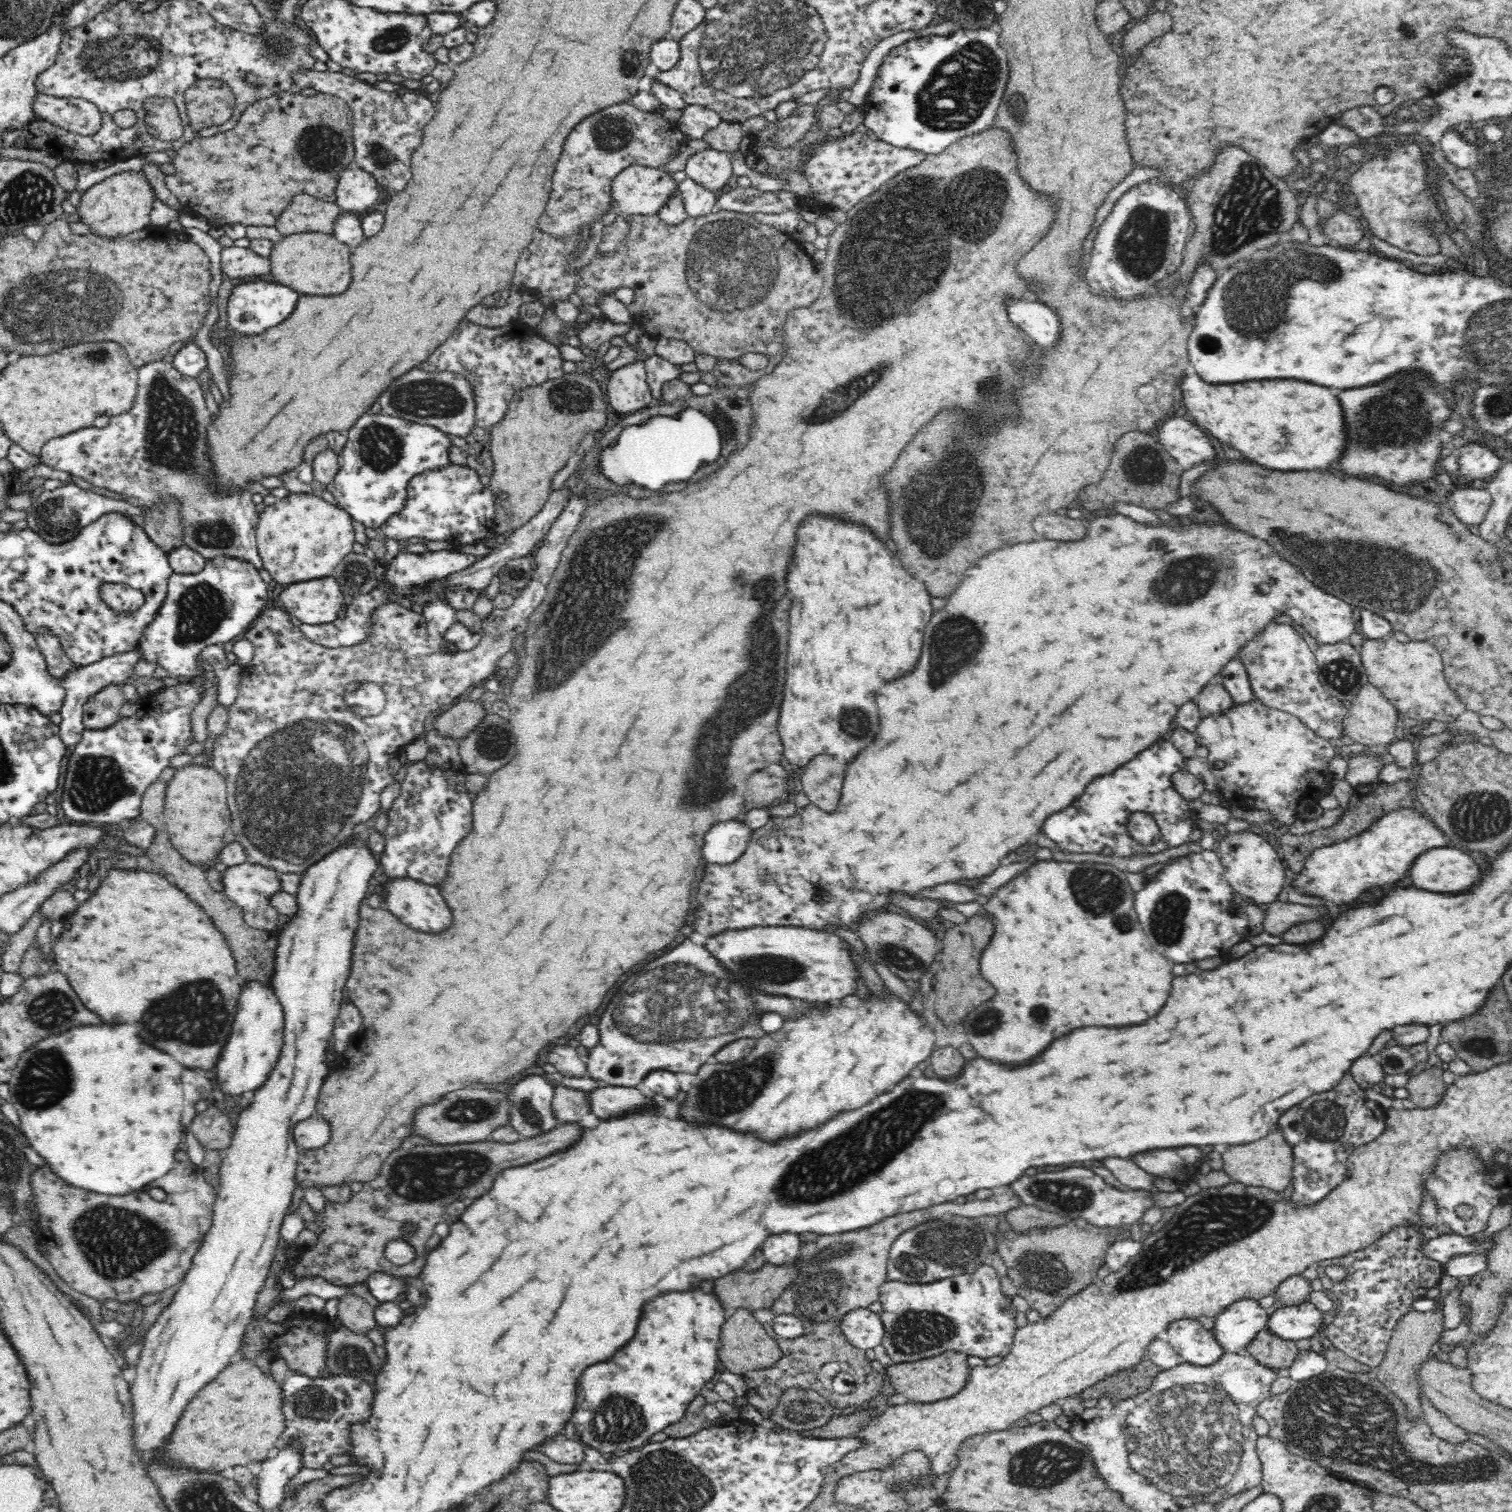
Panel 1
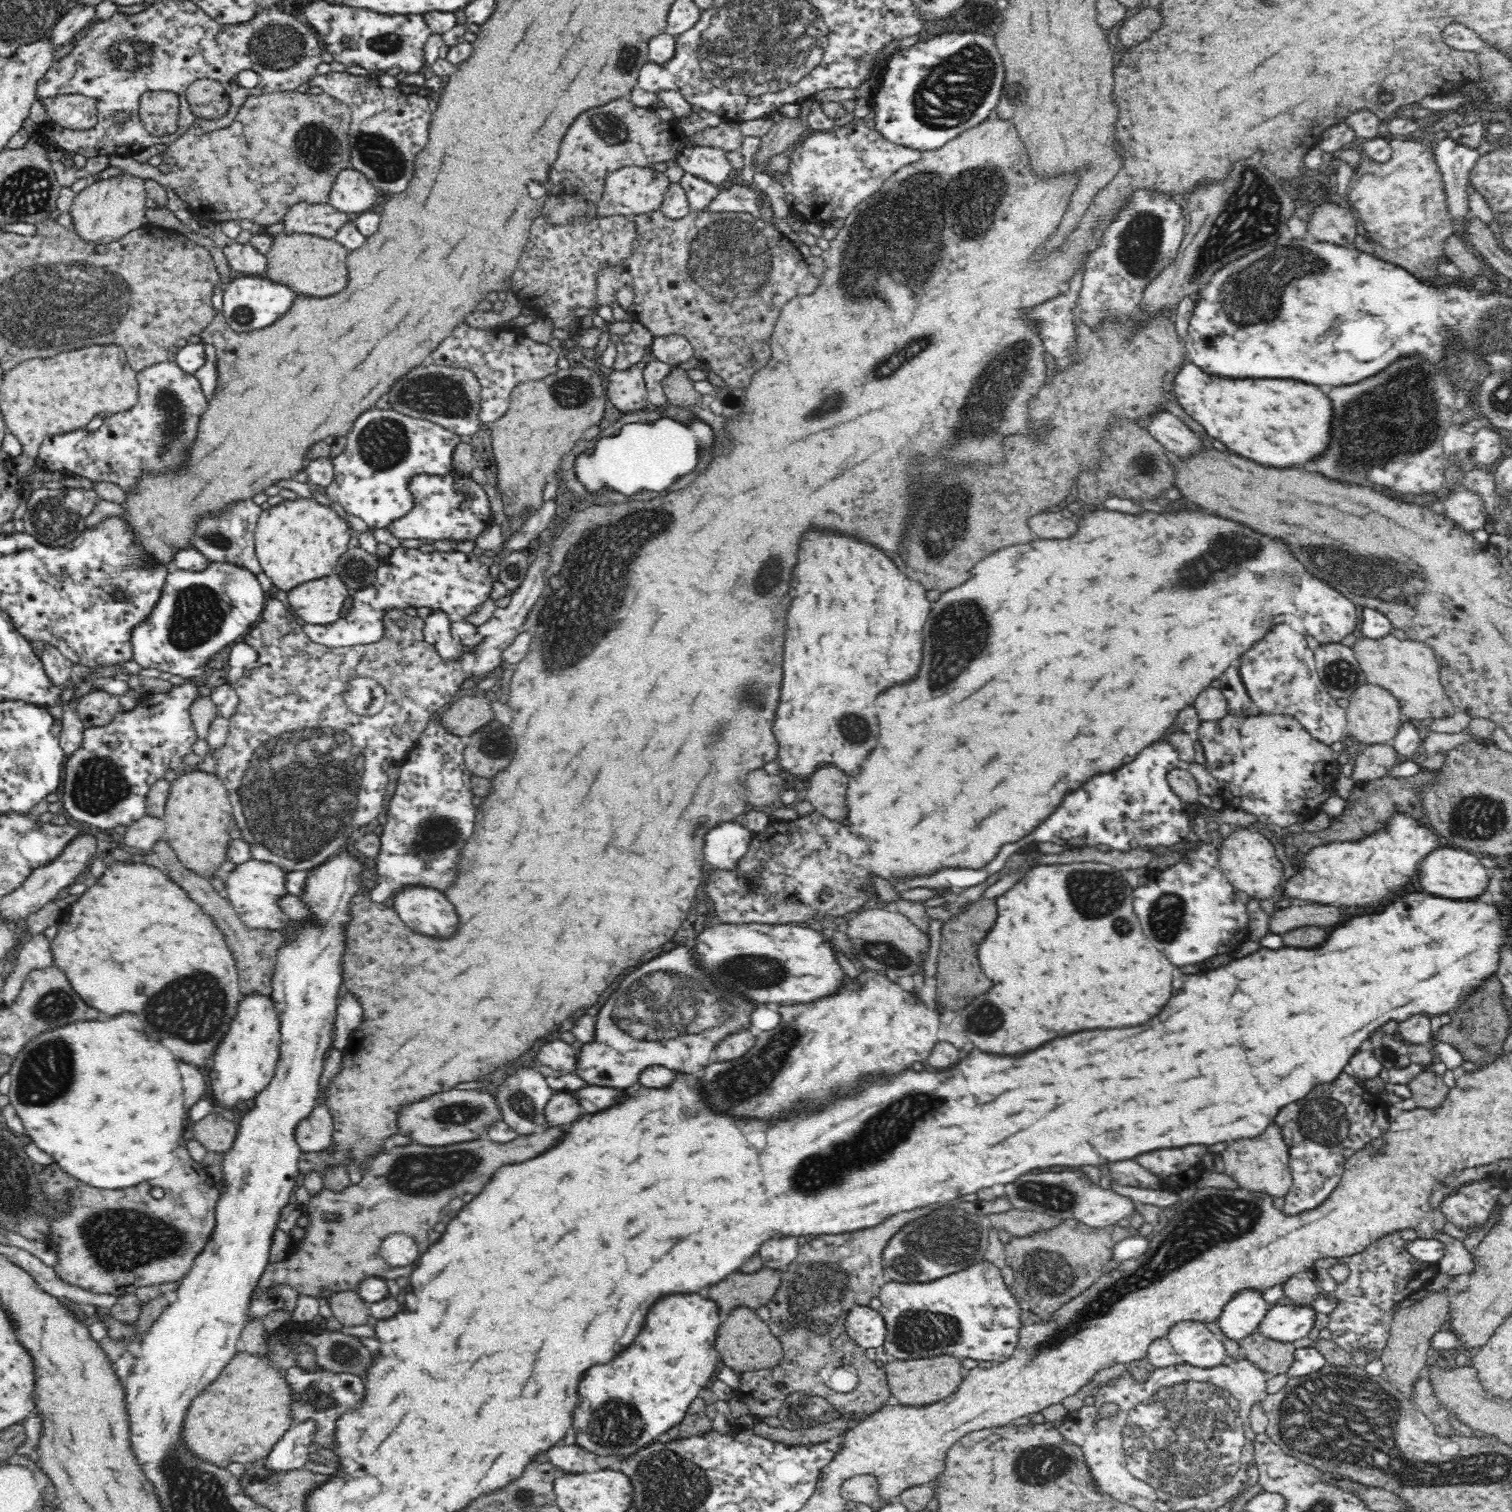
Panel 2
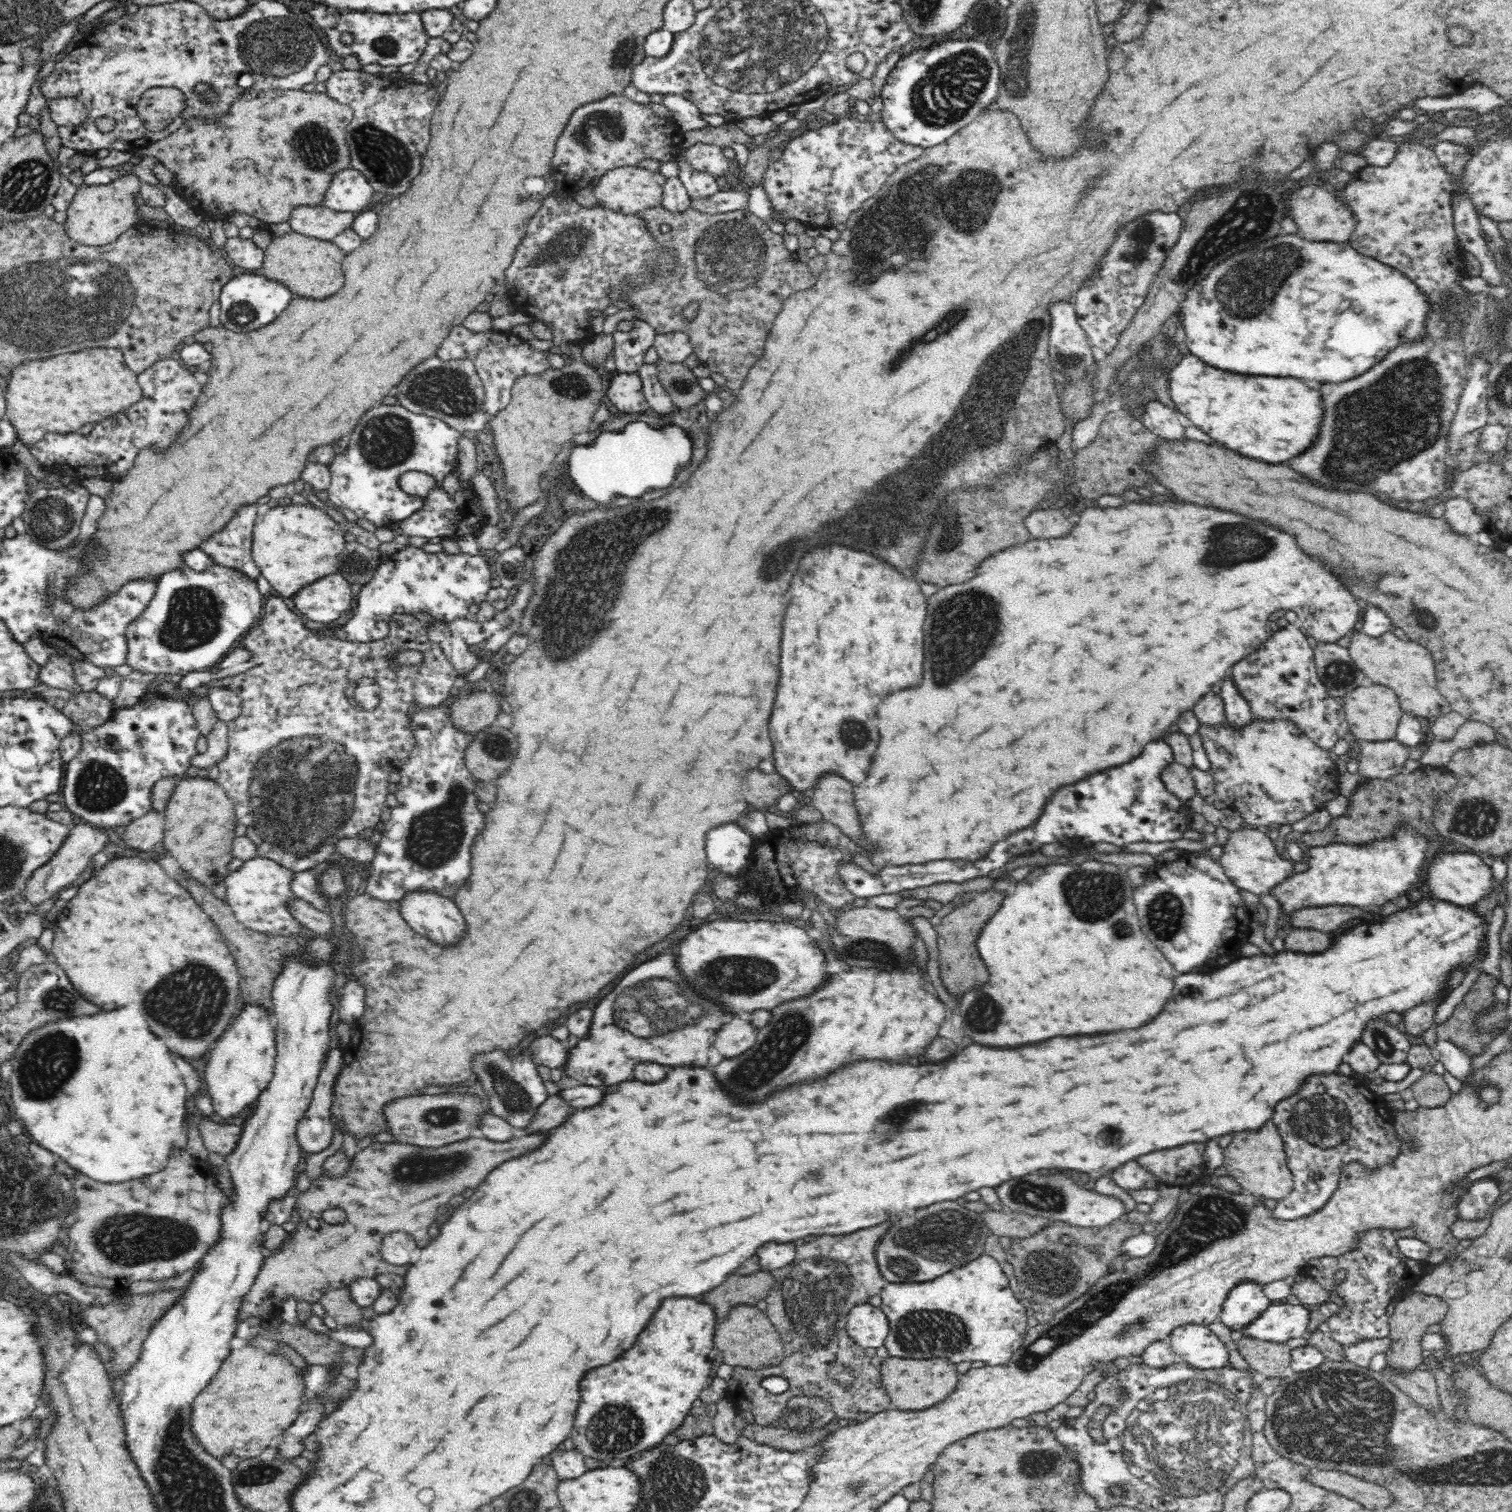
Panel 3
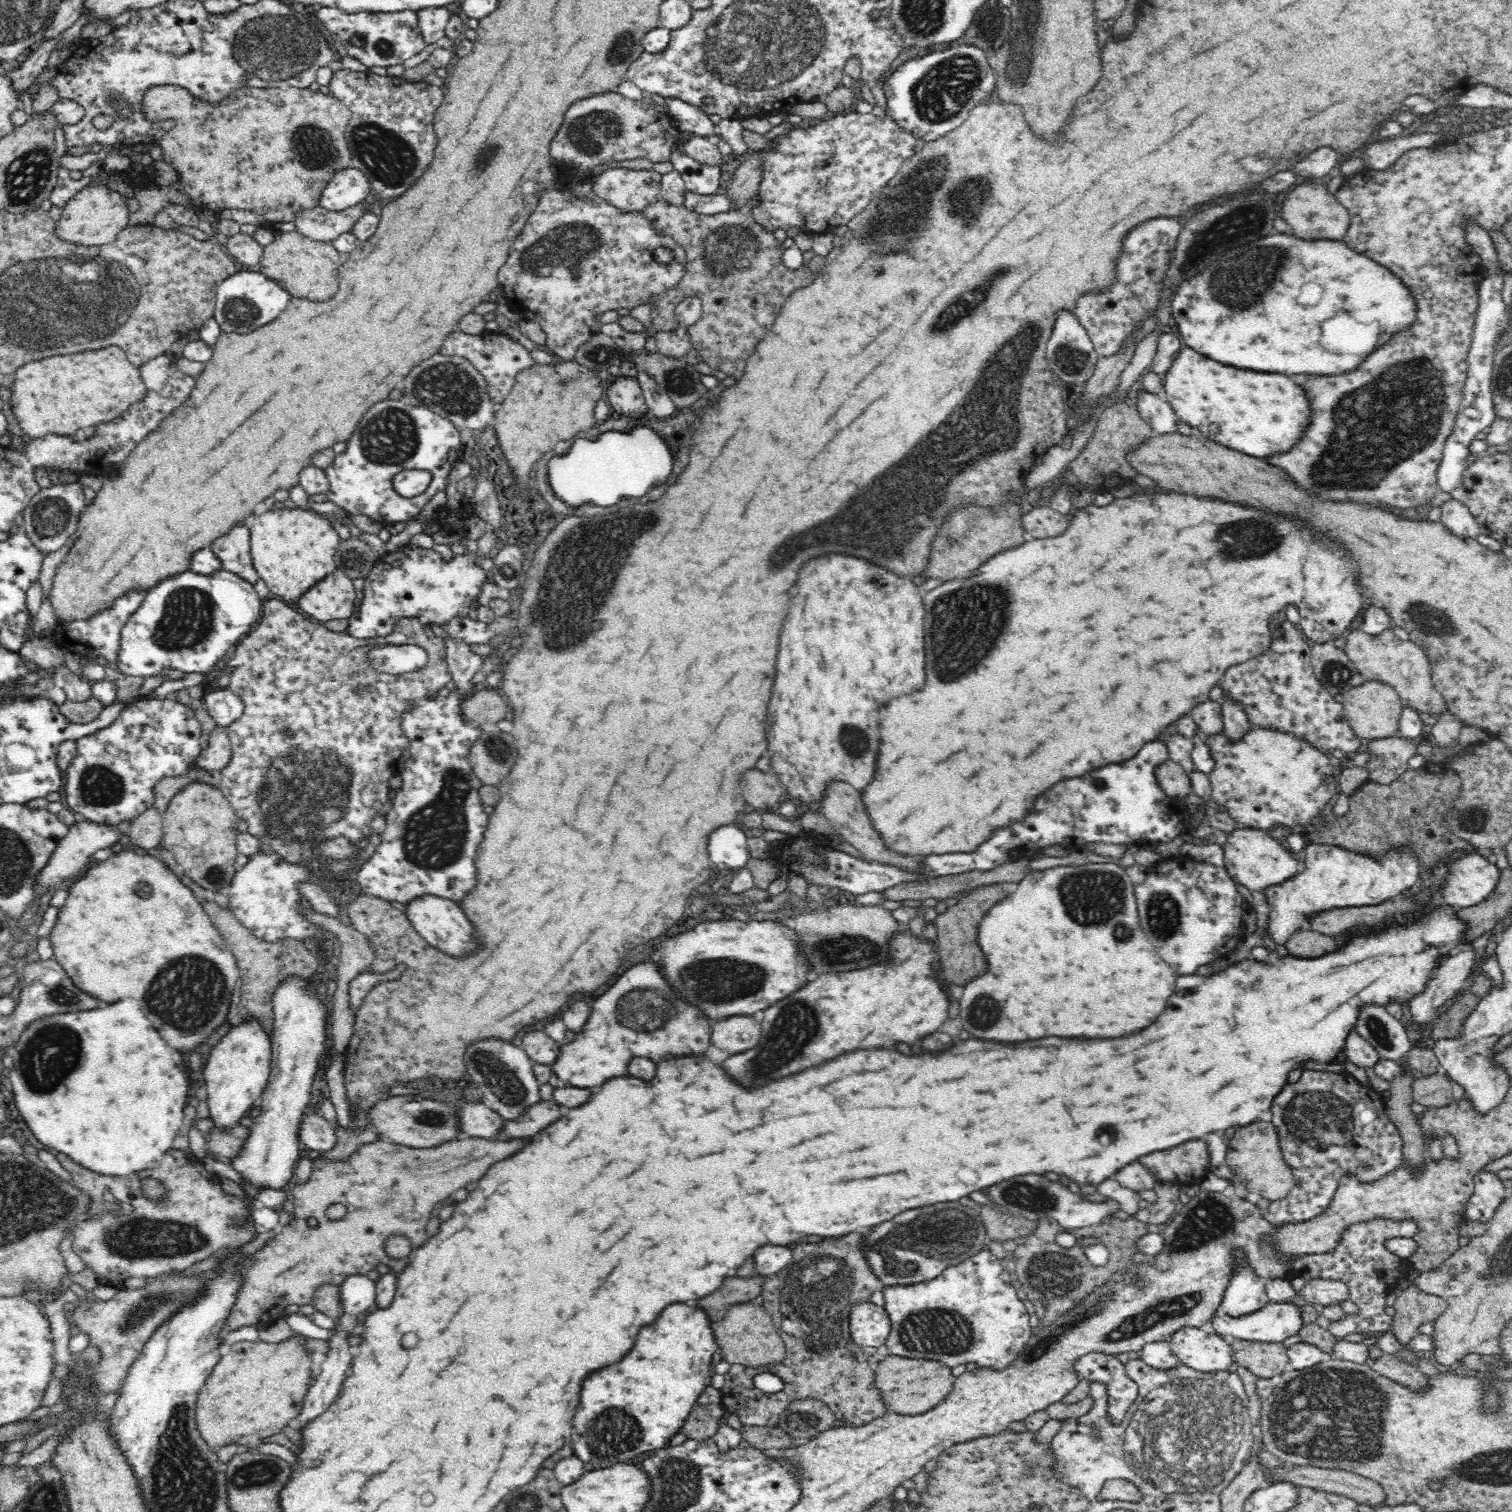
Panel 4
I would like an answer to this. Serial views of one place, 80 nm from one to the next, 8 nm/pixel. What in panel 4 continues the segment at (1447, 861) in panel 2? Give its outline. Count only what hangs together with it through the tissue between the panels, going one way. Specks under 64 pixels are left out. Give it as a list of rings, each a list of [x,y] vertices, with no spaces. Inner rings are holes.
[[[1480,854],[1460,856],[1450,862],[1448,867],[1442,866],[1442,892],[1444,892],[1442,898],[1446,898],[1444,900],[1446,905],[1452,905],[1454,908],[1476,906],[1496,890],[1500,876],[1500,868],[1495,862],[1489,861],[1488,857]]]

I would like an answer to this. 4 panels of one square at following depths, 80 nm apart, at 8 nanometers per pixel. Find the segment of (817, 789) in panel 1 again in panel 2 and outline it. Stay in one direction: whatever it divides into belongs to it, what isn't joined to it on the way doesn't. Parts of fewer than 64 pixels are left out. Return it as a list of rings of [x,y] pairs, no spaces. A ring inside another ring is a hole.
[[[822,766],[812,774],[806,785],[806,798],[815,810],[822,813],[824,818],[846,824],[848,822],[848,776],[840,774],[840,770],[832,770]]]

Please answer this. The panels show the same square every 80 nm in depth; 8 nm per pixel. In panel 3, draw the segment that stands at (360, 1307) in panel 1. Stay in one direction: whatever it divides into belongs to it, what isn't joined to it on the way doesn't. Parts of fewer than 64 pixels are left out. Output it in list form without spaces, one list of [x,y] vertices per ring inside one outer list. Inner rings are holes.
[[[344,1287],[324,1289],[317,1302],[320,1302],[326,1315],[331,1316],[337,1324],[358,1324],[363,1318],[362,1308],[358,1308],[351,1301],[349,1292]]]

